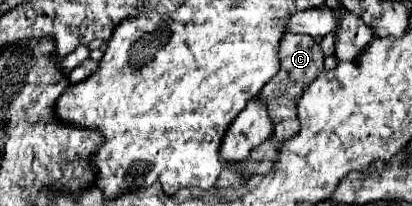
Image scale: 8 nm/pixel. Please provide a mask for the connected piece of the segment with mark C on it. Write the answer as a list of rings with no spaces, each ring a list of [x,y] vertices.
[[[284,35],[280,43],[280,71],[276,77],[272,77],[270,83],[264,85],[258,97],[264,99],[270,117],[274,121],[274,137],[276,139],[288,139],[292,133],[298,131],[300,121],[296,121],[296,99],[300,99],[300,91],[304,91],[304,85],[312,83],[316,75],[324,71],[324,53],[316,39],[310,35]]]

